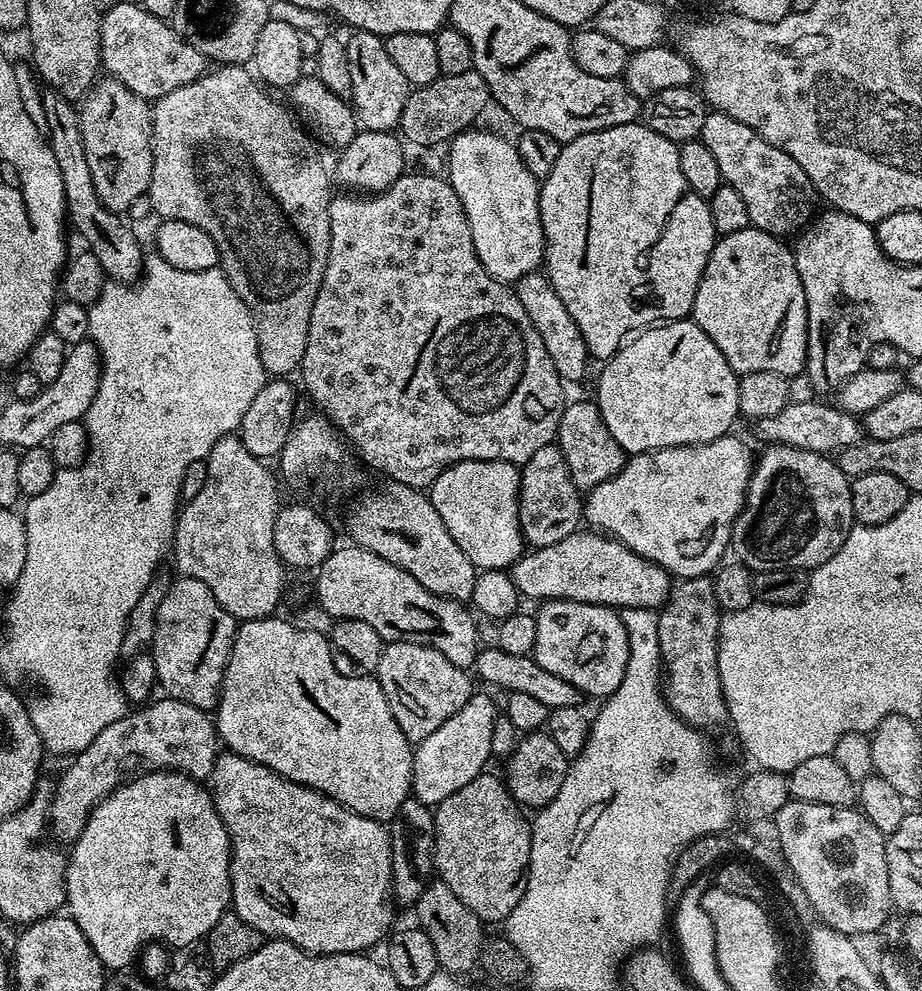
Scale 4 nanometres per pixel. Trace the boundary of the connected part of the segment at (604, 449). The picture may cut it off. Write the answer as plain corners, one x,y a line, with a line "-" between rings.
595,399
576,400
565,403
562,422
558,422
555,443
560,445
566,458
566,466
570,470
570,478
574,478
574,486
581,493
588,493
591,488
614,478
618,470
622,470
626,453
618,442
614,442
614,434
606,430
606,422
602,422
602,414
598,410

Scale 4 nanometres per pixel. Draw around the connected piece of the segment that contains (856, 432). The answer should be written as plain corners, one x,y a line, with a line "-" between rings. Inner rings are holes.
793,399
778,414
770,418
755,421
756,436
765,440
765,445
789,444
811,452
835,453
846,446
854,446
859,440
865,439
866,433
857,417
843,412
833,403
819,404
816,400

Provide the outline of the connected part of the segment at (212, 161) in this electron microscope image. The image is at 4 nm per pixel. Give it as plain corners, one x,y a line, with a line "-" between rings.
226,64
213,67
194,82
186,86
178,86
178,90
170,90
170,94
155,101
152,104
152,173
146,200
152,203
152,208
160,215
161,221
190,222
206,230
206,234
214,238
214,246
218,246
220,255
218,267
230,282
230,286
234,286
238,298
246,302
256,323
258,350
265,373
272,378
288,378
291,377
291,372
293,375
299,369
302,358
306,354
306,338
310,334
310,310
314,310
314,298
318,298
318,290
322,286
322,274
326,270
326,262
330,254
330,210
328,209
330,191
328,192
328,172
324,169
324,160
320,157
317,141
305,131
300,121
287,107
284,109
278,101
271,100
267,94
269,95
247,67

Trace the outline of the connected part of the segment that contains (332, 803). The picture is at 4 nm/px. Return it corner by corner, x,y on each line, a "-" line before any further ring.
224,750
217,755
214,762
214,770
210,777
210,791
212,801
222,818
222,822
228,831
228,841
232,844
232,903
231,907
250,926
254,926
265,937
277,940
288,940
294,946
298,946
303,952
310,952
313,956
329,956
330,954
342,954
343,952
367,953
376,943
383,941
393,931
392,908
390,899
392,890
392,838
389,829
381,821
371,820
357,812
351,812
344,808
338,801
315,792
313,788
302,786
298,782
279,776
274,770
262,766
253,760
242,758
238,754

